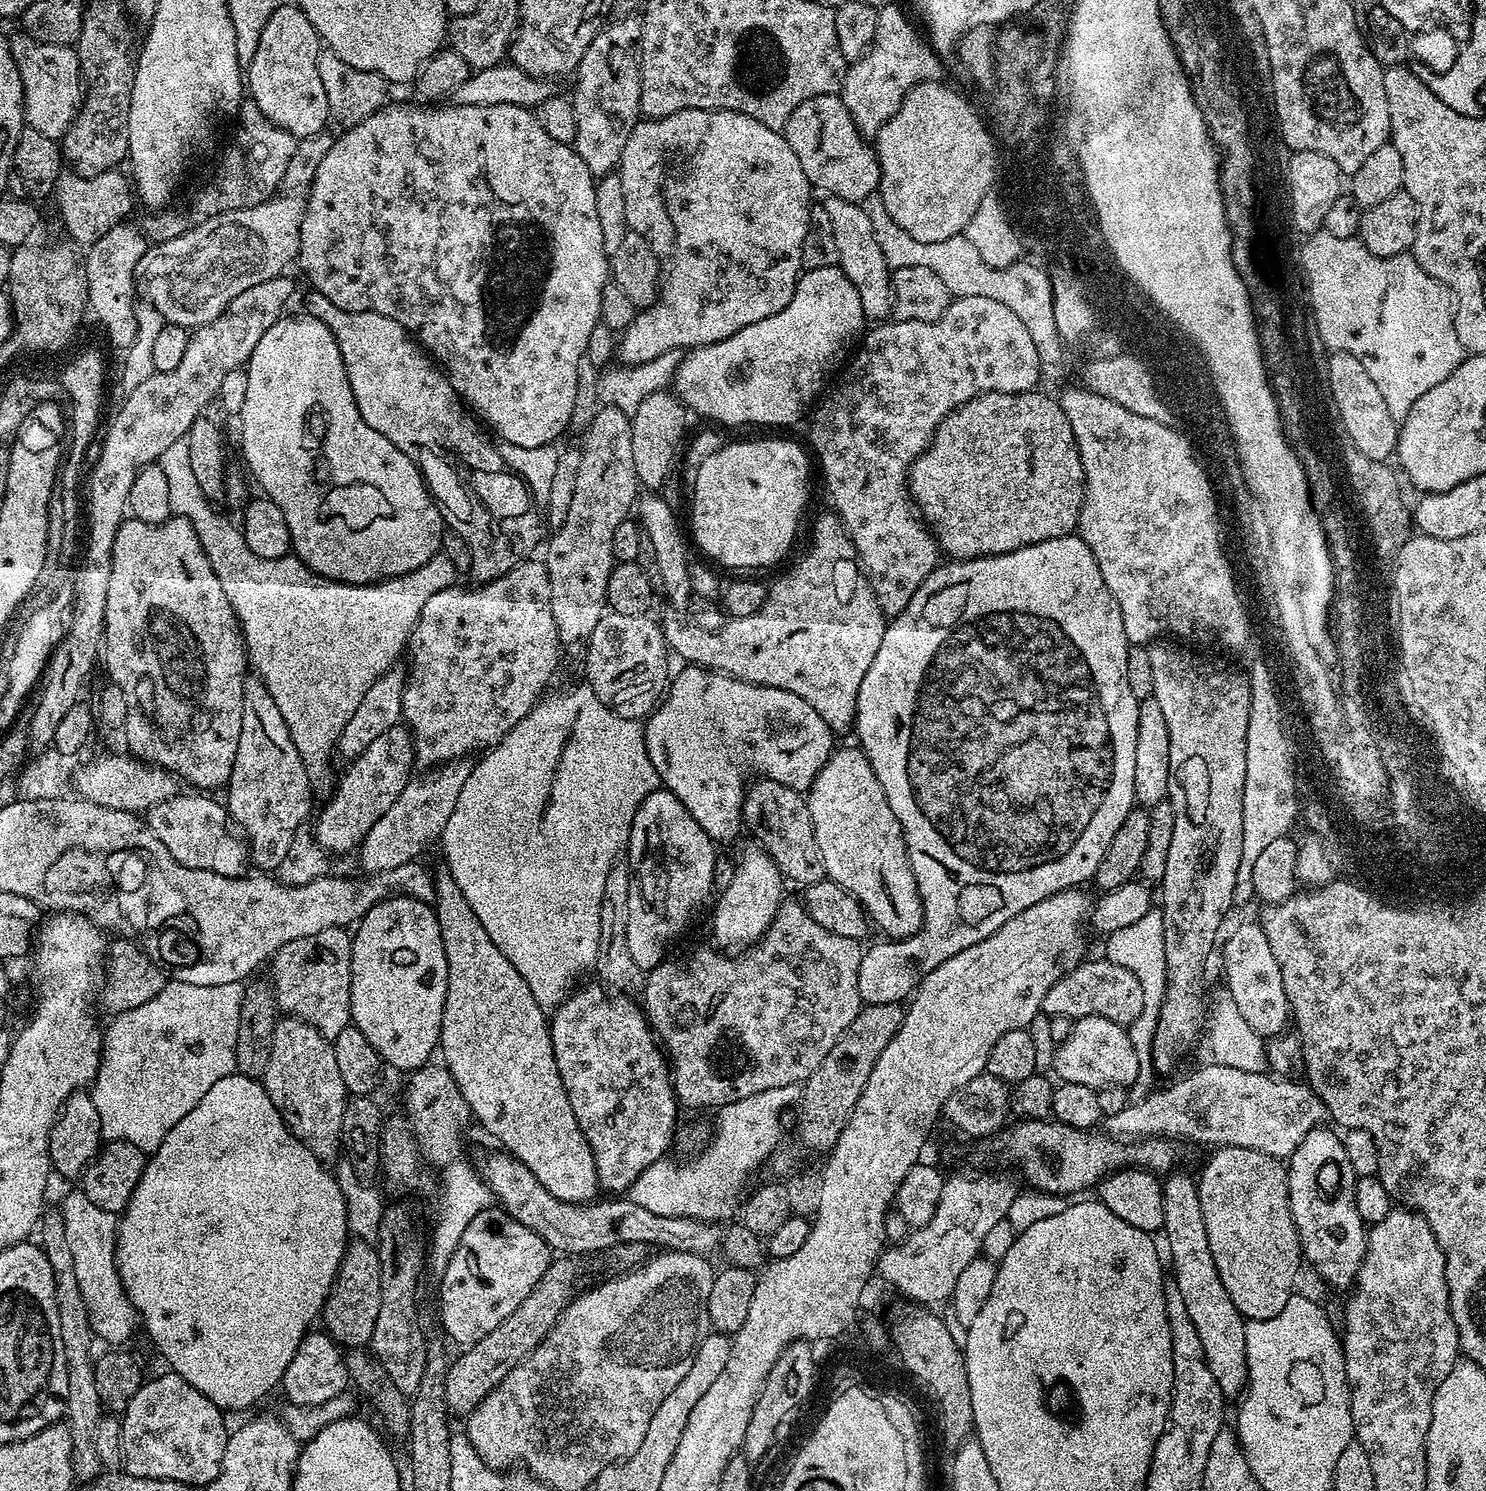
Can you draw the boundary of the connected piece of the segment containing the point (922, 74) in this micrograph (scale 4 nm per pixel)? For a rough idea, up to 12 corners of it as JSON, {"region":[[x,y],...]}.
{"region":[[898,5],[876,13],[872,45],[838,95],[875,138],[941,60]]}

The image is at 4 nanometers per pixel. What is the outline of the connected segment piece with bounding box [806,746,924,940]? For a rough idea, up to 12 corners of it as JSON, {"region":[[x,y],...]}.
{"region":[[859,747],[806,793],[824,874],[894,940],[924,925],[900,823]]}

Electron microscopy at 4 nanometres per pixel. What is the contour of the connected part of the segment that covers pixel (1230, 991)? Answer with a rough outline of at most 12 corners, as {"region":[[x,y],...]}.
{"region":[[1259,923],[1224,944],[1224,984],[1263,1038],[1290,1024],[1282,970]]}

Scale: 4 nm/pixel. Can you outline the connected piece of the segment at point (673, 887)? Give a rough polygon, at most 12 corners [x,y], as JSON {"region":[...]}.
{"region":[[673,792],[638,806],[626,941],[657,968],[713,903],[716,848]]}

